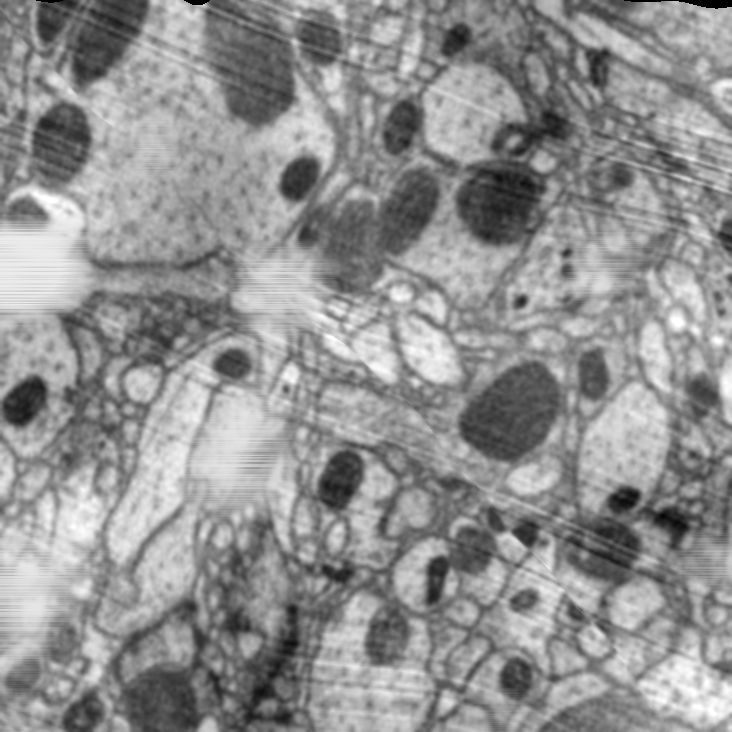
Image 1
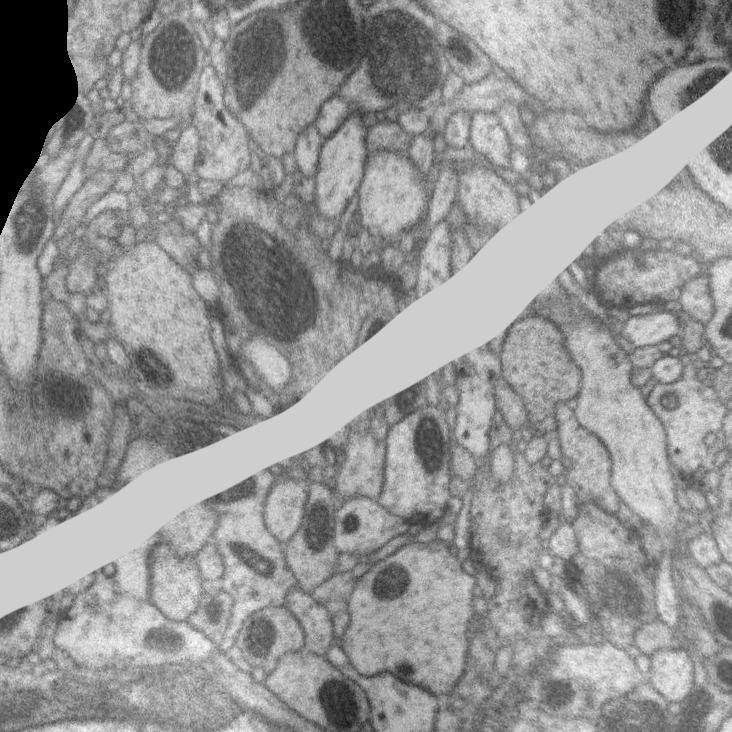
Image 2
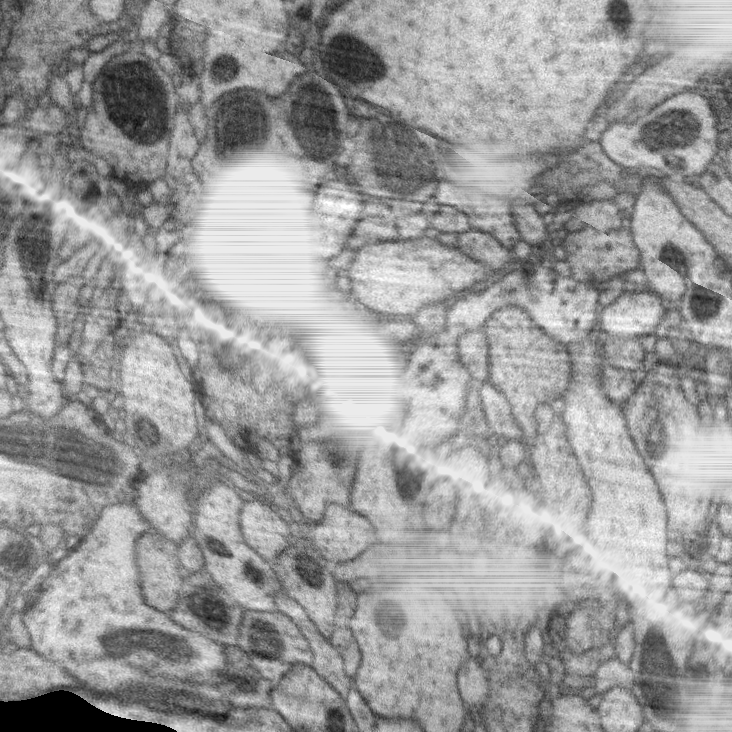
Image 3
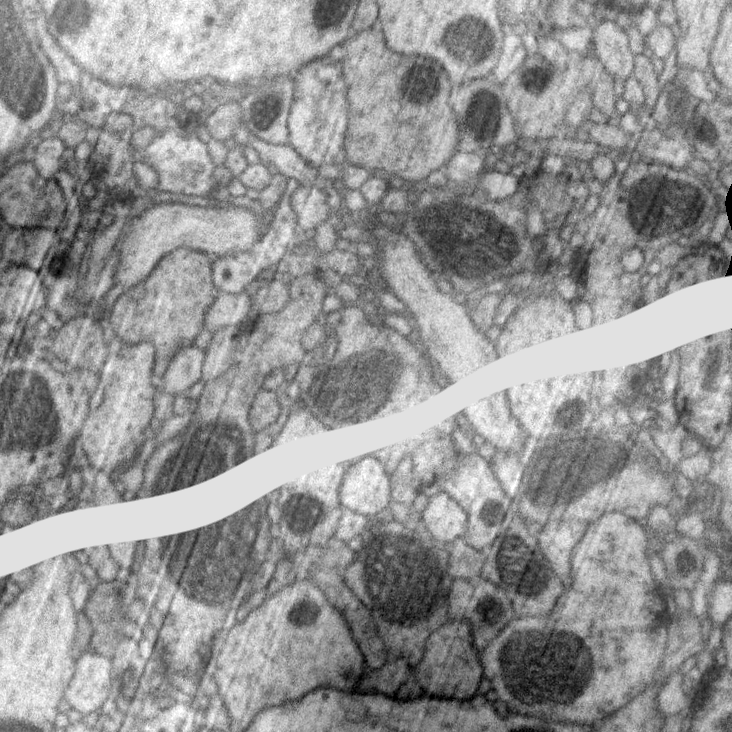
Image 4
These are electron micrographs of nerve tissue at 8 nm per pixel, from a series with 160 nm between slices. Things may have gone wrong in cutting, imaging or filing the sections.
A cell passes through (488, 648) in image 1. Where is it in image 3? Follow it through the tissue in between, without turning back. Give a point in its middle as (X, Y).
(329, 663)

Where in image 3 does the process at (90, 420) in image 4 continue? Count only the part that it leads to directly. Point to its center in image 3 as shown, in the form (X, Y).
(565, 487)

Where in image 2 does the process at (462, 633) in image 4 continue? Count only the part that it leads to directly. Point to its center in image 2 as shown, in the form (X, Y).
(309, 685)

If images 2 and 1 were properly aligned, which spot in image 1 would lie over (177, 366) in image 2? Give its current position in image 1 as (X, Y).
(606, 496)

